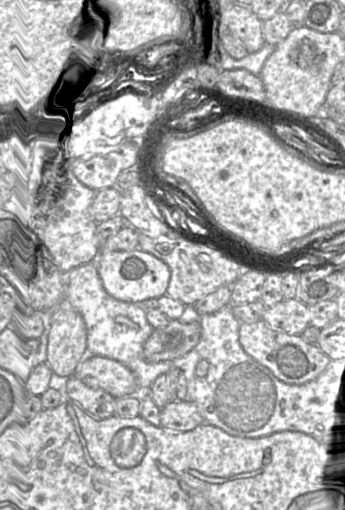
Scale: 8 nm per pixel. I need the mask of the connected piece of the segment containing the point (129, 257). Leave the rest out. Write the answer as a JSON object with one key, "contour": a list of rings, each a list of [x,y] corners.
{"contour":[[[102,243],[97,269],[106,292],[120,301],[131,303],[141,303],[166,295],[171,274],[165,262],[140,248],[132,251],[102,251]]]}

